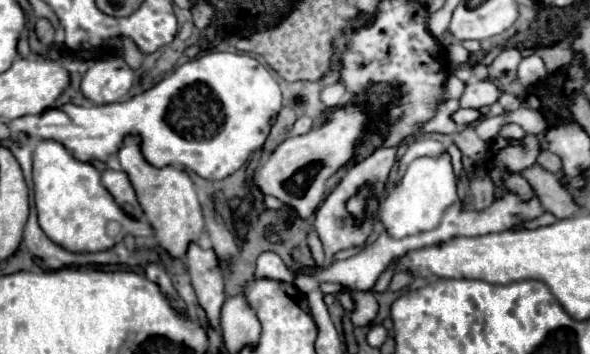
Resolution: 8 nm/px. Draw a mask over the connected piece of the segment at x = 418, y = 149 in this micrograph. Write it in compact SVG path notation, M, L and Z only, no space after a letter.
M419 140L415 144L409 144L407 152L403 154L403 158L399 160L399 168L397 168L397 174L401 176L407 168L407 164L419 156L439 156L443 150L443 144L437 142L437 140Z

